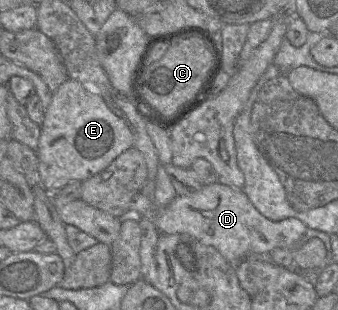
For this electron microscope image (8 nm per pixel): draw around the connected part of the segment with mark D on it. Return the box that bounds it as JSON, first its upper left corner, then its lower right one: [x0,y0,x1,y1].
[129,182,308,264]

